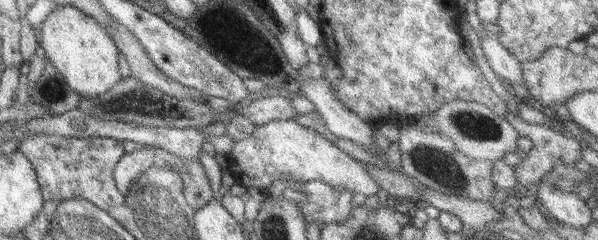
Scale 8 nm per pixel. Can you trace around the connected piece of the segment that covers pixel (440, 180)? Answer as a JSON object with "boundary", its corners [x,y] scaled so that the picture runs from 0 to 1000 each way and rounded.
{"boundary":[[[701,533],[674,538],[674,563],[667,563],[664,596],[674,729],[691,742],[711,783],[794,838],[818,838],[819,813],[831,788],[819,750],[823,675],[769,642],[754,579],[736,554],[704,546]]]}

